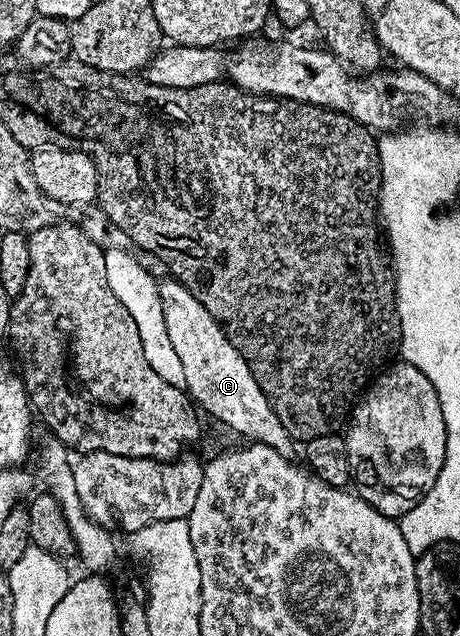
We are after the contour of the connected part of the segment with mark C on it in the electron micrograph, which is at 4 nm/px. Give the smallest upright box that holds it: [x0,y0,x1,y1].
[158,280,296,458]

